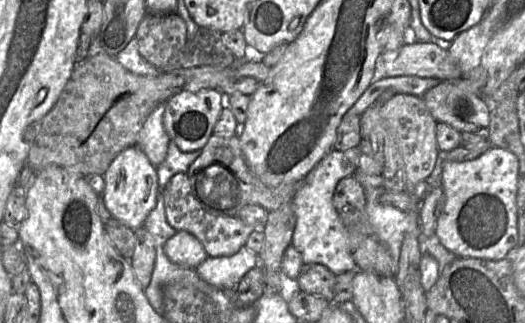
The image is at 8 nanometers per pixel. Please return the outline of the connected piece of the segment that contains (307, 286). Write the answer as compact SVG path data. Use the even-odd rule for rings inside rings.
M318 263L303 264L295 279L297 289L308 294L322 296L331 302L334 296L336 275L326 266Z

